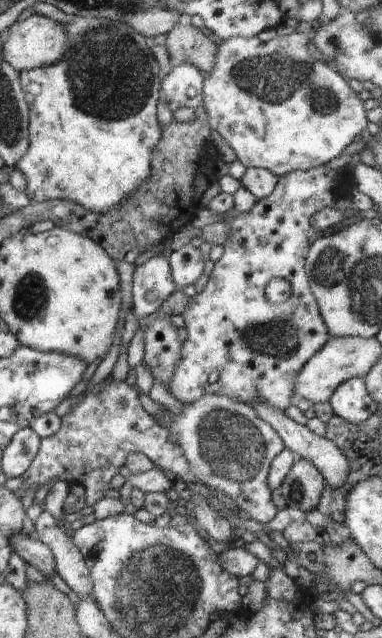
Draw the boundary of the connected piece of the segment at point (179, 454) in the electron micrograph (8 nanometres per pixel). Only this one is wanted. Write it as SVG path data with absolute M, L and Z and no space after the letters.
M114 380L109 381L105 387L88 387L85 395L81 395L81 399L77 401L77 405L73 405L73 411L67 413L67 416L61 418L61 429L52 437L41 439L40 449L37 456L33 459L31 466L23 475L23 486L16 491L17 497L23 497L25 489L38 489L41 485L59 479L69 485L78 484L85 489L85 502L83 505L93 506L99 499L104 499L107 491L111 488L111 481L115 475L118 475L119 469L125 466L125 459L131 454L143 453L159 470L167 470L175 473L180 483L199 483L209 491L212 496L217 493L224 494L222 491L210 489L206 483L198 477L193 477L193 473L189 471L189 465L185 459L185 455L173 441L173 437L169 437L169 431L165 431L159 423L157 423L147 411L142 407L139 401L140 392L134 389L132 381L124 383L115 383Z

